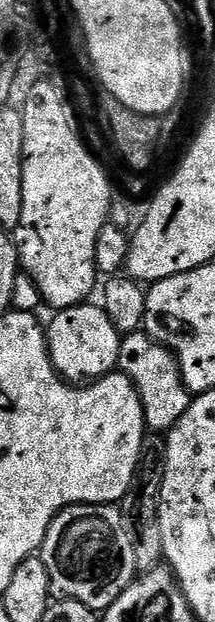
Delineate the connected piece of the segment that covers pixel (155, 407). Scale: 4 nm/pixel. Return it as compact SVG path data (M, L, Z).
M128 334L120 341L118 369L129 376L129 380L137 388L148 431L169 431L177 424L177 420L181 420L181 416L185 416L185 408L189 408L193 395L183 382L179 361L171 355L170 350L152 342L148 334Z

